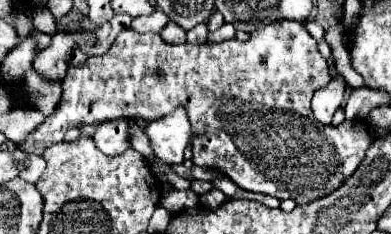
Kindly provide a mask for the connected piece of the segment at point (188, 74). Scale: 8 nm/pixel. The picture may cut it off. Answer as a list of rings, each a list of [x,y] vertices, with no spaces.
[[[273,22],[251,34],[247,42],[227,40],[221,44],[167,44],[159,34],[137,34],[123,30],[111,50],[103,56],[91,56],[83,66],[69,68],[63,80],[63,96],[57,110],[33,130],[17,148],[29,154],[43,154],[51,144],[63,142],[69,128],[97,124],[103,120],[141,118],[159,120],[175,108],[185,108],[193,128],[193,164],[217,170],[249,192],[269,194],[277,200],[295,200],[307,204],[337,190],[363,162],[367,148],[375,140],[367,120],[345,120],[339,126],[321,124],[311,112],[315,90],[331,82],[327,62],[317,50],[317,40],[301,22]]]

